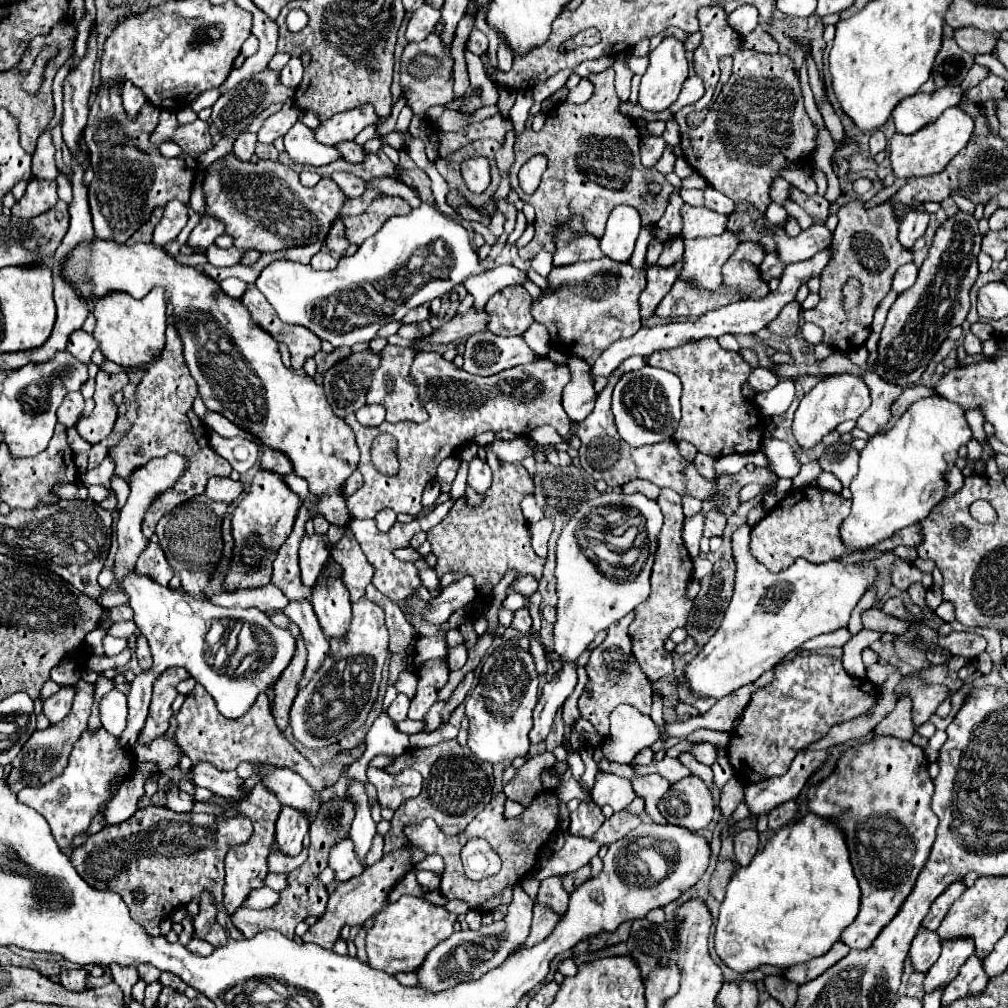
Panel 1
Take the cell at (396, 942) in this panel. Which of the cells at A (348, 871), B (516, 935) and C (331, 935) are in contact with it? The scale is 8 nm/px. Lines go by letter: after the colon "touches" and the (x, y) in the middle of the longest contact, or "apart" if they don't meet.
A: apart
B: touches (432, 949)
C: touches (380, 910)

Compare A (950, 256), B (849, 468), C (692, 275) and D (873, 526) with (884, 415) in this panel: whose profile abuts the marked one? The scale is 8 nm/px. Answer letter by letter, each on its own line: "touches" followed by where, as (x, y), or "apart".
A: touches (888, 381)
B: apart
C: apart
D: touches (877, 434)

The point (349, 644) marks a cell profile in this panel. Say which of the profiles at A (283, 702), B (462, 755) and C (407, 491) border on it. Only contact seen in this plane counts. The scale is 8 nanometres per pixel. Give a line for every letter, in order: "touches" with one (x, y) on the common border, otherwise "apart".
A: touches (291, 705)
B: apart
C: apart

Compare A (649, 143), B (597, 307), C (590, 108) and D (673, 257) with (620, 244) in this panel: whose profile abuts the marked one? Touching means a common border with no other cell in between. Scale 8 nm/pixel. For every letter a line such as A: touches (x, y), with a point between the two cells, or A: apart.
A: apart
B: touches (615, 259)
C: touches (614, 208)
D: apart

